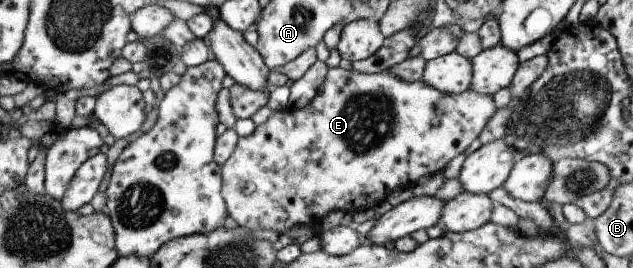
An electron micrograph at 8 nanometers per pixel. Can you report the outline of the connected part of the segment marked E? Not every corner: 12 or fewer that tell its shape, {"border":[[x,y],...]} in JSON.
{"border":[[326,68],[220,167],[248,231],[317,226],[442,170],[496,110]]}

